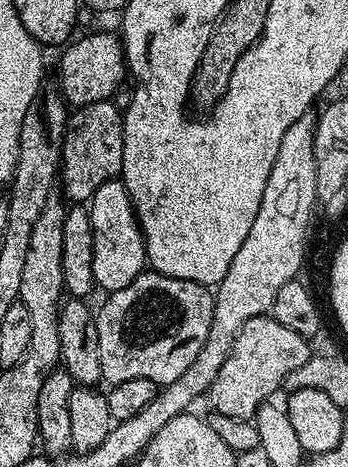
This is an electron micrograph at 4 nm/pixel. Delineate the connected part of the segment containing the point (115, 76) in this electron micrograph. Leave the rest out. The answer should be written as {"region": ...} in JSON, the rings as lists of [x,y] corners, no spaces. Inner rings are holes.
{"region":[[[88,31],[79,41],[68,43],[62,49],[63,57],[59,60],[59,85],[68,105],[84,108],[86,104],[111,100],[114,92],[123,84],[123,76],[128,75],[127,58],[123,54],[123,42],[111,32]],[[88,35],[88,36],[87,36]],[[76,43],[76,44],[75,44]]]}

